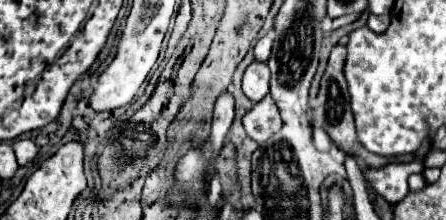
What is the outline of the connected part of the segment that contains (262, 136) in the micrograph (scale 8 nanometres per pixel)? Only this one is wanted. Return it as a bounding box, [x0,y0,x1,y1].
[243,96,281,144]

